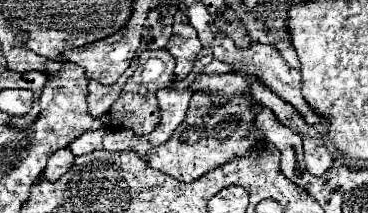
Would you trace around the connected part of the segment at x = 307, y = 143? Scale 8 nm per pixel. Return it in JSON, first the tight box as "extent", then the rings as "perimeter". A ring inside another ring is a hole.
{"extent":[299,115,333,177],"perimeter":[[[299,115],[299,131],[303,137],[303,149],[305,149],[305,167],[311,175],[321,177],[331,165],[333,165],[333,155],[325,145],[323,135],[313,127],[303,121]]]}

